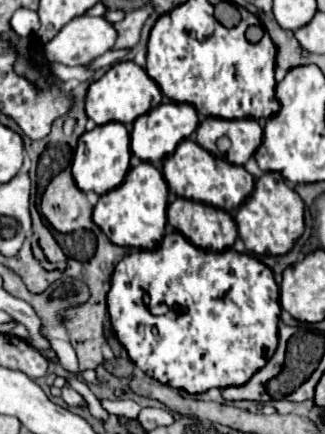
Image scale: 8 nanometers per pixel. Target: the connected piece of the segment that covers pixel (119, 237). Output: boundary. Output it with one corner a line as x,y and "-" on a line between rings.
138,163
130,167
124,183
100,197
94,207
94,223
106,233
106,237
120,247
154,249
166,233
166,209
168,209
168,185
164,175
152,167
152,163

